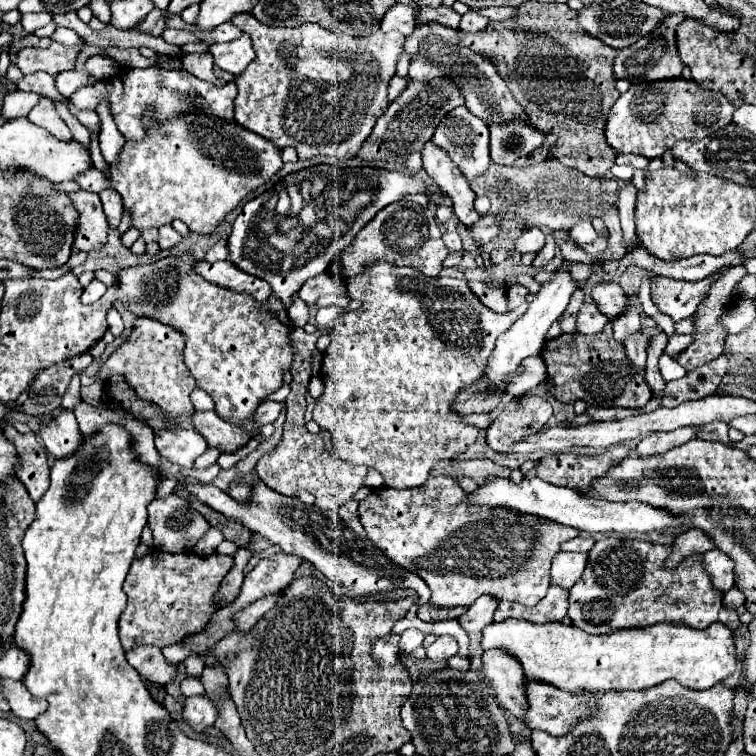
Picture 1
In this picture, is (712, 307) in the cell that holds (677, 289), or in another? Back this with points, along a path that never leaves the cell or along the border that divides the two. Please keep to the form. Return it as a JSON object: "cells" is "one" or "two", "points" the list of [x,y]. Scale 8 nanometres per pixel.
{"cells":"two","points":[[696,313],[697,308],[708,296],[714,281],[725,275],[730,270],[730,267]]}

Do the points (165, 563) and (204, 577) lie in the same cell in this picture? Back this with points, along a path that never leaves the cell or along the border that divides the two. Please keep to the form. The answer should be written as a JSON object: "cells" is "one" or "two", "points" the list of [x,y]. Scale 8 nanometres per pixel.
{"cells":"one","points":[[189,562]]}

